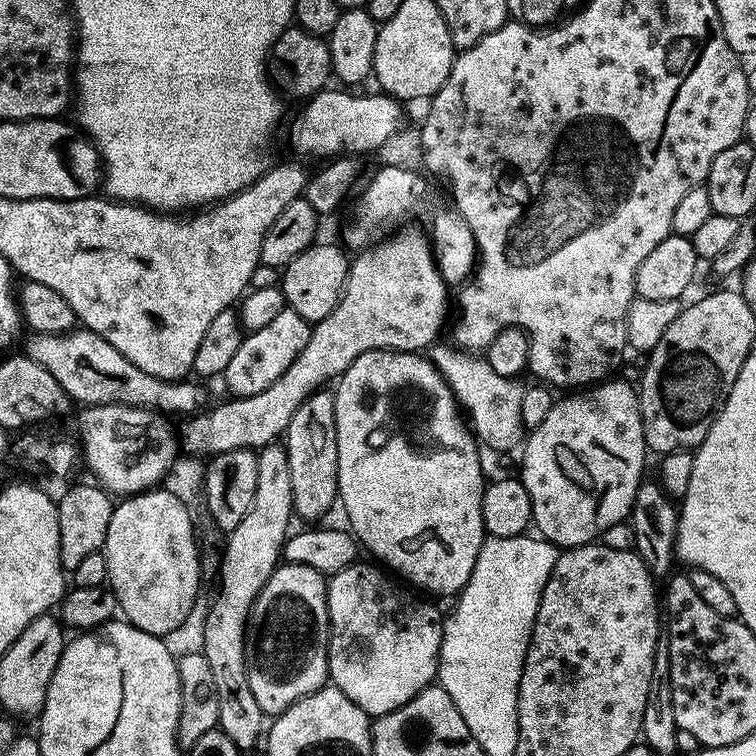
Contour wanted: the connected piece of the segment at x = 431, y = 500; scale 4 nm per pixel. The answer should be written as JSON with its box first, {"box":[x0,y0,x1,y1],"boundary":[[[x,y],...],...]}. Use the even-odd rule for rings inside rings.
{"box":[334,348,486,598],"boundary":[[[375,348],[357,358],[339,377],[334,388],[338,438],[336,491],[339,507],[344,507],[348,515],[347,527],[363,547],[365,544],[381,560],[381,565],[389,564],[384,566],[393,573],[401,572],[409,585],[417,584],[433,592],[428,593],[433,597],[452,598],[466,586],[478,550],[486,539],[482,522],[486,479],[480,469],[477,437],[470,431],[435,363],[424,356],[427,355],[420,352]]]}

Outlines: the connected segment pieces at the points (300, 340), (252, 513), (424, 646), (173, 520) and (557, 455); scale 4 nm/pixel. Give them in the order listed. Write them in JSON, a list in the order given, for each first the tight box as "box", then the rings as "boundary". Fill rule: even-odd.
[{"box":[222,306,313,397],"boundary":[[[286,306],[282,314],[273,318],[263,330],[247,333],[222,377],[223,383],[228,383],[228,388],[232,391],[229,393],[233,397],[253,396],[274,386],[274,382],[278,382],[278,378],[282,378],[282,374],[290,370],[294,358],[298,358],[298,354],[306,350],[306,342],[310,342],[312,329],[313,325],[304,320],[302,314]]]},{"box":[202,442,294,754],"boundary":[[[277,442],[267,444],[265,448],[259,449],[258,452],[258,490],[254,490],[254,502],[250,506],[250,510],[246,514],[246,518],[242,518],[242,522],[238,522],[238,526],[234,526],[234,530],[227,533],[224,544],[224,561],[220,564],[220,593],[212,600],[212,605],[208,608],[208,617],[204,620],[204,645],[202,651],[206,662],[210,662],[210,671],[214,674],[214,686],[218,689],[218,718],[220,719],[218,728],[226,734],[226,738],[230,738],[230,742],[234,742],[234,746],[239,748],[241,753],[248,754],[248,751],[255,746],[256,743],[261,743],[262,737],[266,732],[266,714],[258,706],[258,698],[254,698],[254,690],[250,690],[250,678],[248,677],[248,659],[244,653],[244,642],[248,639],[248,621],[252,615],[252,608],[256,604],[258,594],[262,594],[262,586],[266,586],[266,582],[270,582],[270,574],[274,574],[274,570],[280,567],[284,554],[284,544],[287,542],[290,535],[290,527],[288,523],[294,520],[292,510],[292,487],[290,486],[290,462],[288,461],[288,449],[283,443]]]},{"box":[327,562,444,718],"boundary":[[[357,562],[336,572],[327,581],[328,674],[334,687],[342,690],[342,694],[346,694],[346,698],[350,698],[350,702],[369,718],[398,710],[437,679],[440,643],[444,637],[442,612],[440,616],[439,610],[431,604],[433,601],[411,596],[407,587],[399,588],[387,571],[376,568]]]},{"box":[102,490,200,638],"boundary":[[[163,490],[139,492],[121,499],[113,507],[110,530],[106,530],[102,549],[108,567],[106,584],[116,594],[123,619],[138,630],[146,630],[146,634],[168,638],[187,622],[196,604],[196,595],[200,592],[200,556],[196,553],[196,532],[188,512],[189,505]]]},{"box":[518,378,646,550],"boundary":[[[609,378],[597,383],[595,386],[588,386],[583,390],[573,391],[571,394],[565,395],[568,396],[565,400],[557,399],[552,405],[550,414],[546,414],[546,418],[542,418],[542,422],[537,428],[531,429],[527,433],[526,439],[522,444],[524,457],[520,460],[520,472],[518,472],[518,476],[519,479],[523,480],[526,490],[530,494],[532,524],[535,531],[543,539],[549,540],[550,543],[555,544],[561,550],[581,548],[584,544],[591,544],[597,538],[603,537],[605,530],[610,526],[625,523],[629,519],[632,504],[636,501],[636,494],[642,488],[640,475],[644,472],[644,452],[646,453],[646,445],[644,443],[644,427],[642,426],[642,418],[640,417],[640,398],[637,389],[633,385],[631,388],[626,381],[616,379]]]}]

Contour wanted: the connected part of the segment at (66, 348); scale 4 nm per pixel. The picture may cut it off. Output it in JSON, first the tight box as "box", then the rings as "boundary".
{"box":[26,326,205,414],"boundary":[[[83,326],[70,332],[64,332],[61,336],[51,336],[42,332],[29,335],[29,337],[26,355],[45,367],[77,405],[124,404],[126,407],[151,409],[161,414],[169,414],[168,412],[195,414],[205,407],[204,388],[200,384],[195,384],[195,382],[200,382],[192,378],[183,380],[154,378],[154,374],[146,374],[146,370],[138,370],[138,366],[134,366],[134,362],[130,362],[130,358],[118,354],[118,350],[114,350],[114,346],[110,346],[110,342],[106,342],[106,338],[89,332]]]}

